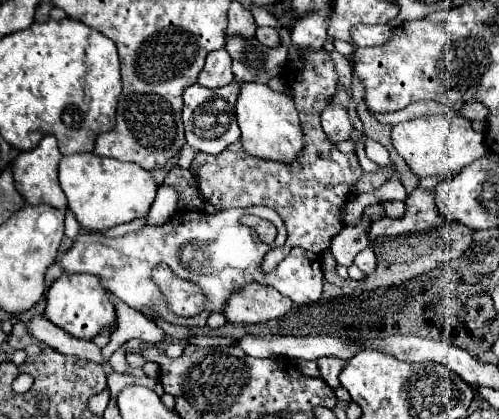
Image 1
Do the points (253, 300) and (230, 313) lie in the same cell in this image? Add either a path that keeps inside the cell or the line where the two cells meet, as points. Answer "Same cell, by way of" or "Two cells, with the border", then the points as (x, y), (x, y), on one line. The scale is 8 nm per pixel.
Same cell, by way of (241, 302)

